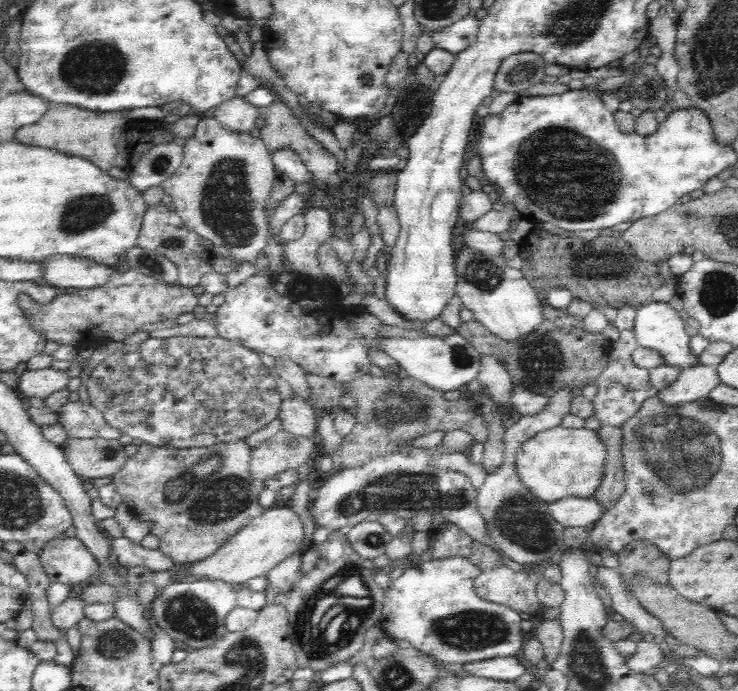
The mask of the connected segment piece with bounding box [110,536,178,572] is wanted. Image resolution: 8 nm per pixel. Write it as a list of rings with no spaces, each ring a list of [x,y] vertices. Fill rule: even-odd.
[[[126,537],[112,538],[111,546],[116,552],[120,565],[130,567],[135,571],[151,570],[156,572],[170,571],[178,563],[159,548],[150,549],[141,544],[132,542]]]

